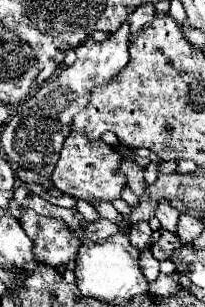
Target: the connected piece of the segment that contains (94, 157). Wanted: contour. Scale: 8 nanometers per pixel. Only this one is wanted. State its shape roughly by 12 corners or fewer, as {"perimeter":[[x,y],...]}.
{"perimeter":[[71,130],[51,178],[85,202],[127,184],[121,154]]}

